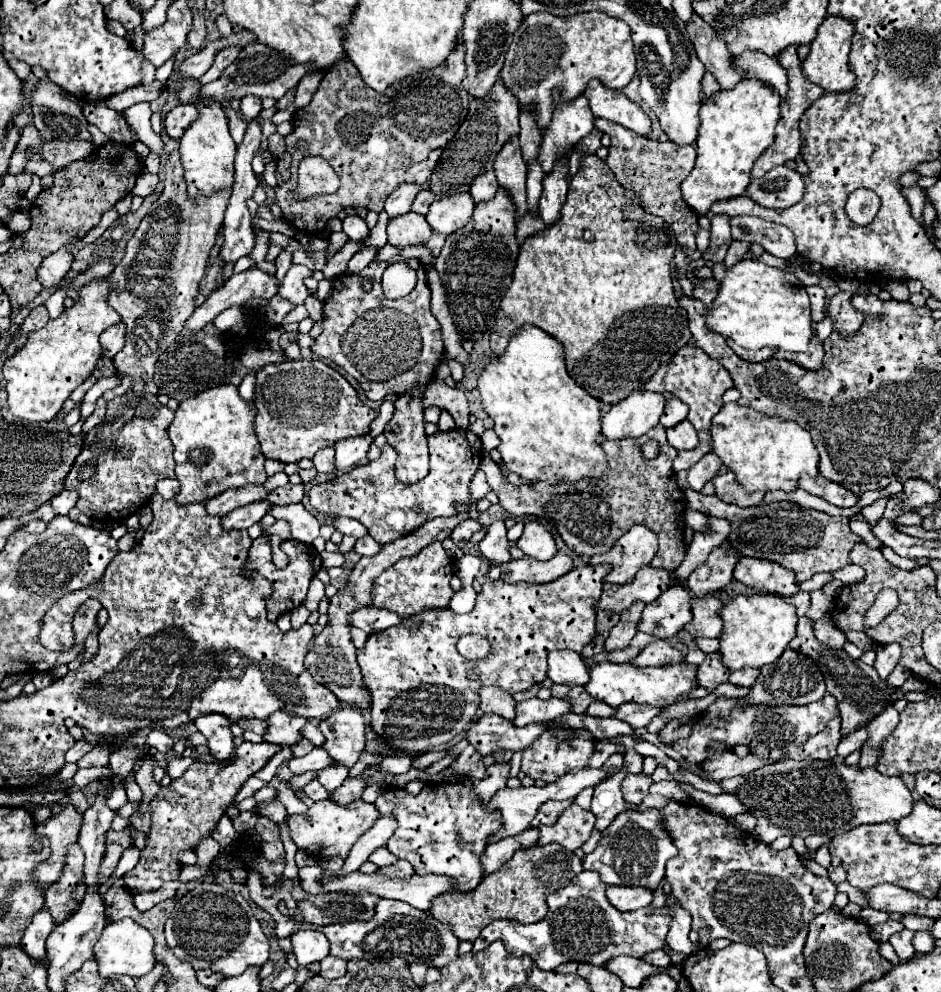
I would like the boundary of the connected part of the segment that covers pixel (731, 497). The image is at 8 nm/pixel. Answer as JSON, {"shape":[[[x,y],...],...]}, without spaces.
{"shape":[[[726,472],[722,476],[716,476],[714,480],[716,486],[716,496],[724,502],[736,504],[736,506],[758,506],[764,498],[764,492],[746,492],[734,478],[732,472]]]}

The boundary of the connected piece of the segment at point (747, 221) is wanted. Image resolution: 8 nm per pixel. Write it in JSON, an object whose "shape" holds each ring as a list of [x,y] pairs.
{"shape":[[[736,216],[732,218],[732,238],[762,244],[766,252],[780,258],[792,258],[796,254],[794,234],[782,226],[768,220],[752,218],[752,216]]]}

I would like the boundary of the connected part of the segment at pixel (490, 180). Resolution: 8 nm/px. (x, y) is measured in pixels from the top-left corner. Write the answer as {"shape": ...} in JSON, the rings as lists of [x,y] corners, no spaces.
{"shape":[[[494,170],[480,174],[470,186],[470,196],[472,196],[474,204],[492,200],[496,196],[496,192],[498,192],[498,182],[496,182],[496,176],[494,176]]]}

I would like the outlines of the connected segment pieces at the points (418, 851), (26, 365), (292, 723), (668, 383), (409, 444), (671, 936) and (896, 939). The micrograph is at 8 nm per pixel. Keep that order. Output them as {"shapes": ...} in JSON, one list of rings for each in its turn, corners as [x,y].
{"shapes":[[[[492,764],[486,768],[486,776],[482,780],[468,778],[468,780],[460,780],[460,784],[444,784],[444,782],[432,784],[430,782],[430,784],[424,784],[424,788],[420,790],[420,794],[416,798],[396,786],[386,788],[374,802],[382,816],[394,814],[398,818],[398,828],[396,828],[394,836],[388,840],[386,848],[400,860],[408,860],[416,868],[416,874],[446,874],[456,880],[458,890],[462,890],[462,892],[474,890],[482,880],[482,866],[480,866],[478,858],[486,848],[486,838],[490,834],[494,834],[502,824],[500,812],[488,812],[488,810],[484,810],[484,804],[488,800],[492,800],[492,796],[500,788],[506,786],[508,770],[510,770],[508,764]]],[[[96,278],[78,294],[80,302],[66,308],[56,320],[48,320],[44,328],[28,334],[26,346],[4,362],[2,374],[6,380],[8,408],[14,416],[28,422],[50,422],[74,388],[94,372],[96,362],[102,358],[98,338],[108,326],[118,322],[118,312],[106,304],[108,284]]],[[[274,712],[268,720],[268,732],[264,736],[266,742],[272,744],[288,744],[294,746],[298,740],[302,740],[302,728],[306,726],[306,718],[292,716],[290,712]]],[[[692,346],[680,348],[680,352],[676,352],[676,356],[668,364],[662,364],[658,368],[658,372],[652,376],[652,380],[648,380],[648,384],[644,384],[646,390],[672,392],[676,398],[680,398],[682,402],[686,402],[690,406],[688,420],[692,422],[698,436],[700,436],[700,444],[694,450],[678,452],[678,456],[674,460],[674,472],[688,470],[690,466],[694,466],[710,450],[710,432],[708,430],[710,430],[712,418],[722,408],[724,390],[728,390],[732,386],[734,384],[732,384],[732,378],[728,374],[728,370],[722,368],[722,364],[718,364],[716,360],[712,360],[704,350],[692,348]]],[[[410,390],[400,400],[394,402],[394,416],[384,428],[384,436],[388,444],[398,452],[396,460],[396,478],[404,484],[412,484],[422,480],[428,474],[428,446],[426,446],[426,432],[424,432],[424,418],[422,418],[422,404],[420,398],[424,390]]],[[[668,898],[666,900],[666,904],[672,908],[672,926],[670,926],[670,932],[668,932],[668,946],[672,948],[672,950],[676,950],[676,952],[682,952],[682,954],[686,954],[686,956],[690,956],[692,952],[696,952],[698,950],[698,946],[696,944],[692,944],[690,940],[688,940],[688,932],[690,932],[690,914],[688,912],[684,912],[682,908],[680,908],[680,904],[676,902],[676,898]]],[[[904,928],[902,932],[892,934],[892,936],[890,936],[890,940],[888,940],[888,942],[894,946],[896,954],[898,954],[902,960],[908,960],[908,958],[912,958],[912,956],[916,954],[914,944],[912,944],[914,934],[916,934],[916,932],[912,932],[912,930],[906,930],[906,928]]]]}

